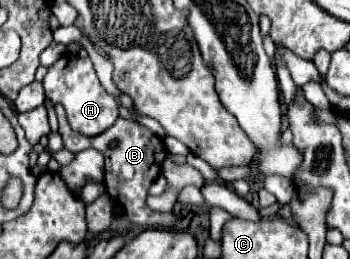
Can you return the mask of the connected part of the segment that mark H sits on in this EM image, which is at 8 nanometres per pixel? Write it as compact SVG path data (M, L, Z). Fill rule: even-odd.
M64 54L54 66L48 68L48 74L44 78L44 90L46 96L54 104L62 104L70 122L70 128L84 136L98 136L106 128L110 128L118 118L118 106L112 96L102 88L96 70L92 66L90 58L80 58L76 54Z

